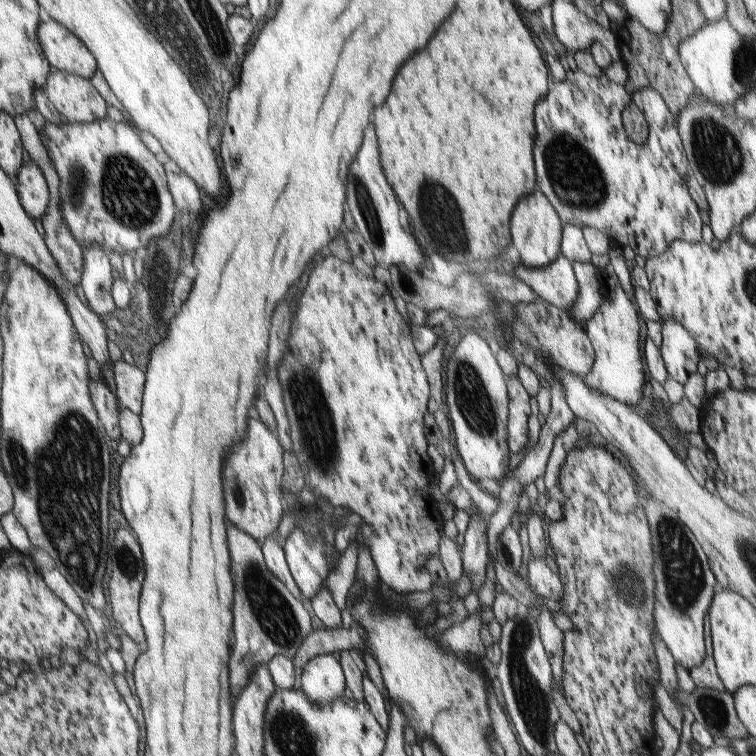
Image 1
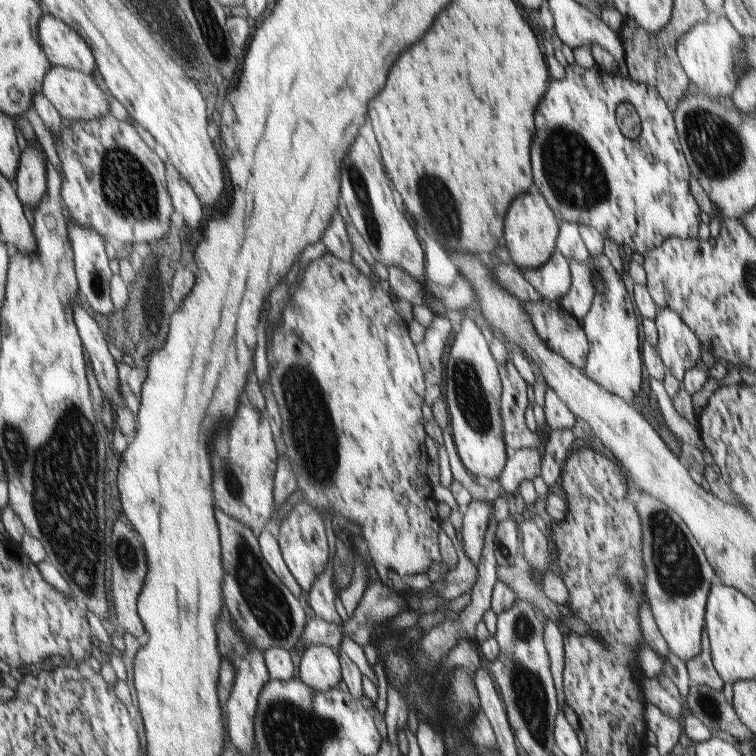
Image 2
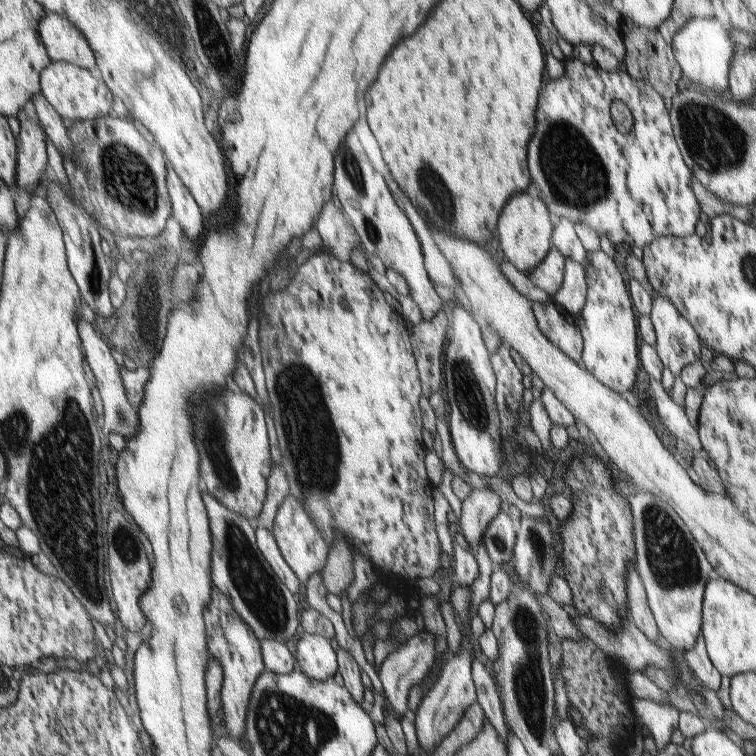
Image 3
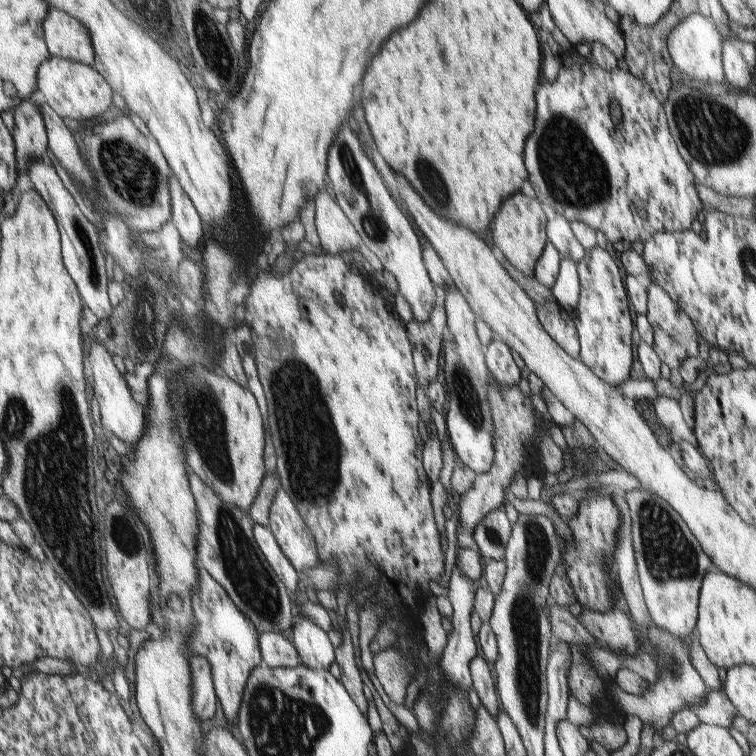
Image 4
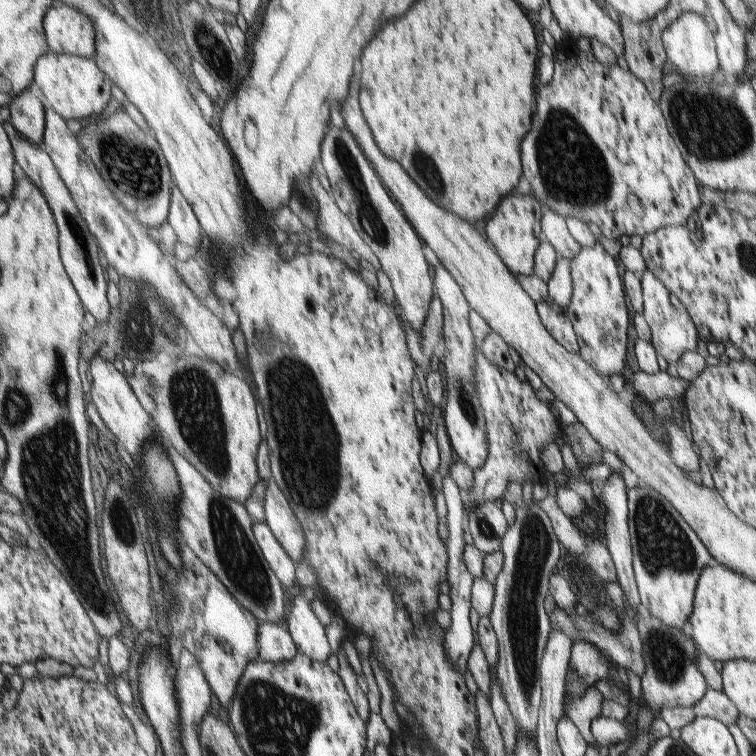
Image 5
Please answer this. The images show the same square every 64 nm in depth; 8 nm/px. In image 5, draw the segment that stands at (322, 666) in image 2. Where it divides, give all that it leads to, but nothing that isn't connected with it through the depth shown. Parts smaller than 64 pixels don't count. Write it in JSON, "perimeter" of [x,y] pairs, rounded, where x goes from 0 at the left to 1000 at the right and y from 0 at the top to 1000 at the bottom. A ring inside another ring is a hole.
{"perimeter":[[[398,778],[397,786],[386,794],[386,807],[381,810],[381,828],[390,852],[399,865],[413,873],[433,876],[437,869],[437,854],[429,839],[423,819],[415,815],[410,798],[418,791],[414,778]]]}

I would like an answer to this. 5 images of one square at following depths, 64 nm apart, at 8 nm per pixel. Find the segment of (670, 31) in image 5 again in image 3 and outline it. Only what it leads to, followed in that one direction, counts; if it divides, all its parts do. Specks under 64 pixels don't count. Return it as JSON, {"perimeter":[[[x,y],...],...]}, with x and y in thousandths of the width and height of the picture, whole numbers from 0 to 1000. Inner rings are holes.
{"perimeter":[[[915,24],[897,38],[889,53],[893,54],[893,78],[911,106],[931,114],[934,122],[939,116],[939,123],[954,127],[964,124],[968,79],[974,77],[974,69],[966,50],[960,53],[960,42],[944,29],[944,24]]]}

